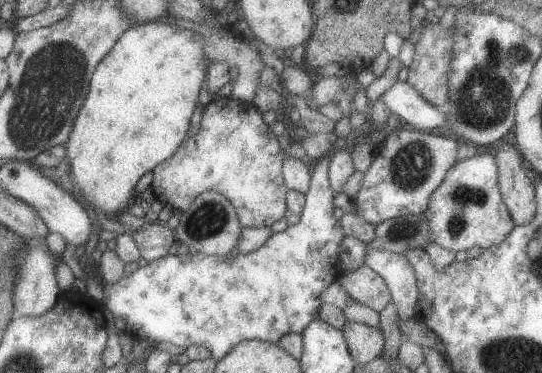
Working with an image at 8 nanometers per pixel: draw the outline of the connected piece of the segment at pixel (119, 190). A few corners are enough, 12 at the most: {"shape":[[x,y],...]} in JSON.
{"shape":[[171,20],[99,62],[66,143],[117,215],[189,132],[210,61]]}

